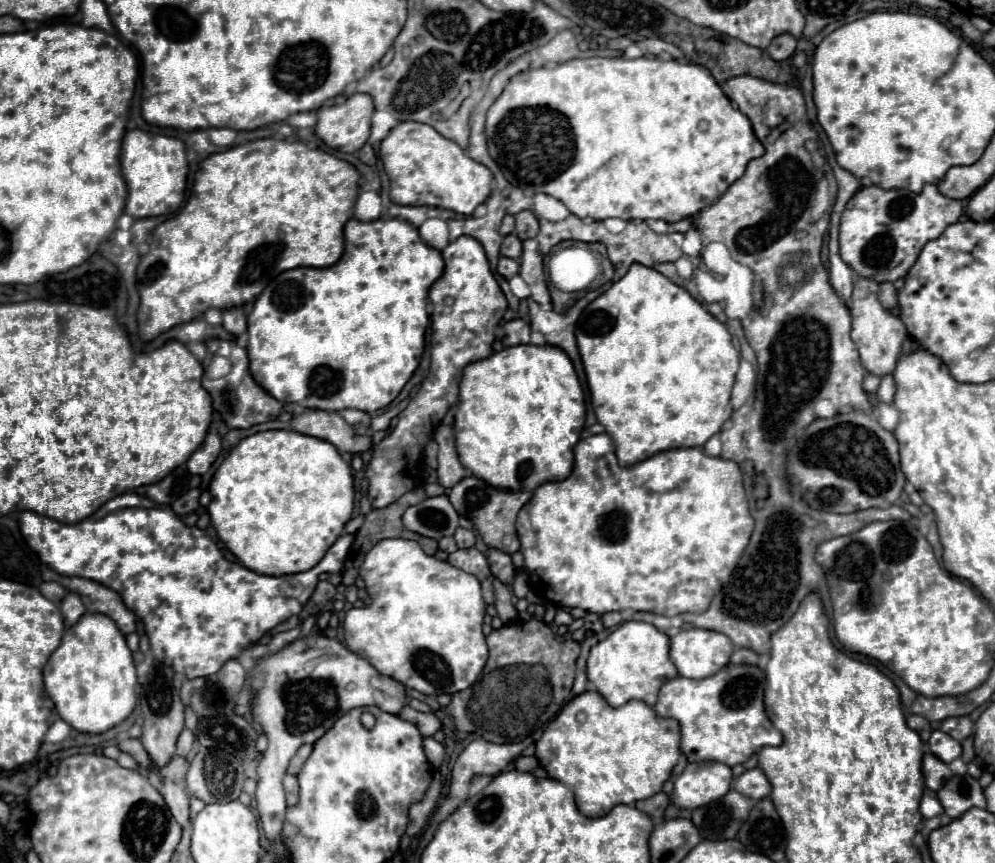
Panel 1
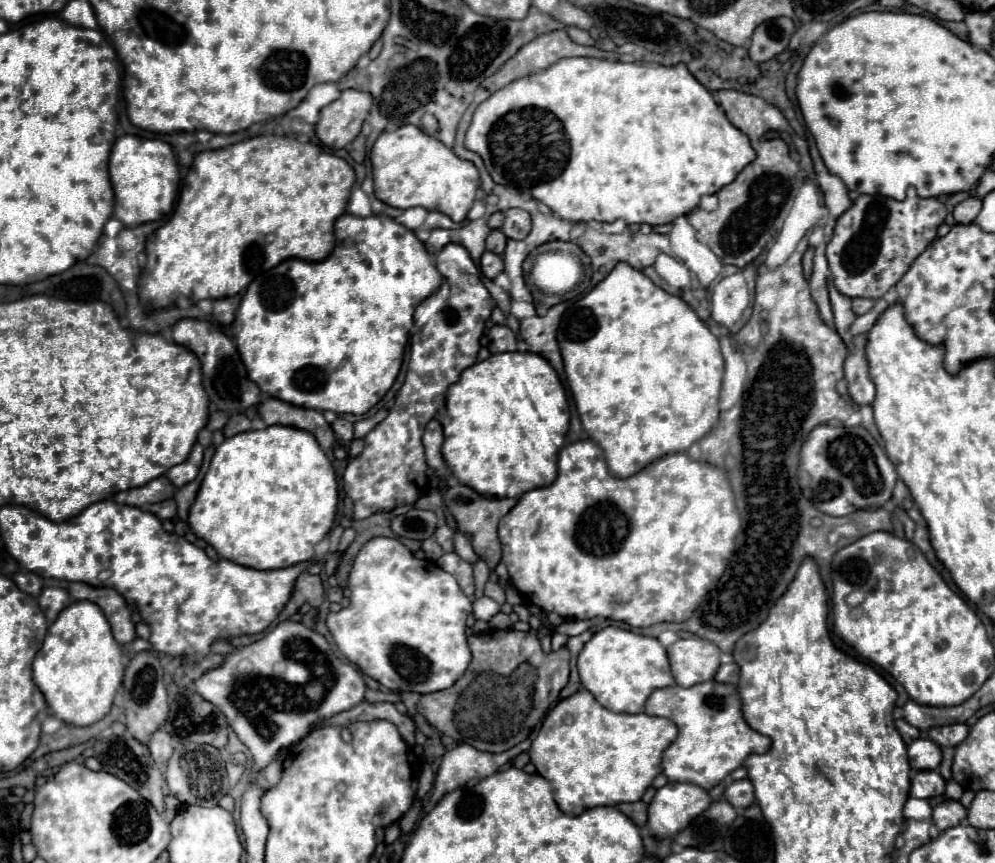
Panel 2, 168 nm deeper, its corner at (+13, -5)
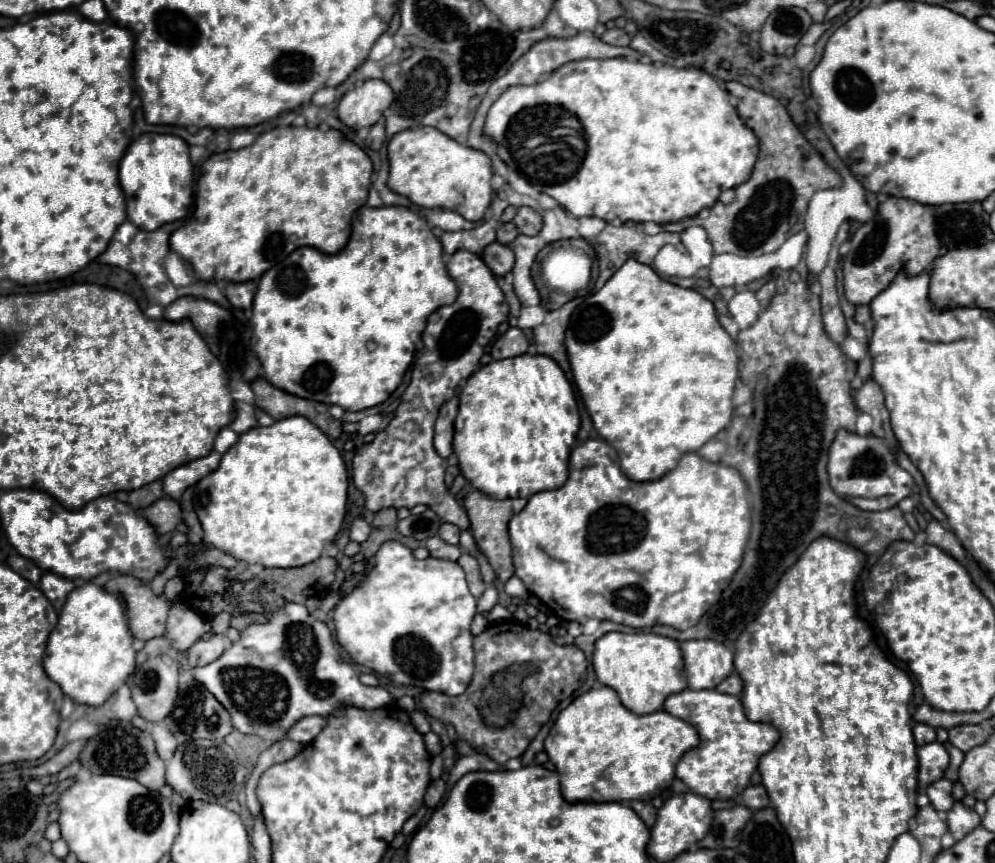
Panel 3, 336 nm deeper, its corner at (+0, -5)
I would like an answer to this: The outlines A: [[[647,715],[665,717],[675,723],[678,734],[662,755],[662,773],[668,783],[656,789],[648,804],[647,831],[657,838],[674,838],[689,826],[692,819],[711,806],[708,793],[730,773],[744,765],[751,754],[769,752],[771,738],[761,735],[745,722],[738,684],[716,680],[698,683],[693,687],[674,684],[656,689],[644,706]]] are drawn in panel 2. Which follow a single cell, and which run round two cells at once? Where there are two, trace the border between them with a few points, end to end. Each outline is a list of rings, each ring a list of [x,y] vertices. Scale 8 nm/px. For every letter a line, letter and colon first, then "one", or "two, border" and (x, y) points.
A: two, border (668, 782), (694, 782), (707, 792)

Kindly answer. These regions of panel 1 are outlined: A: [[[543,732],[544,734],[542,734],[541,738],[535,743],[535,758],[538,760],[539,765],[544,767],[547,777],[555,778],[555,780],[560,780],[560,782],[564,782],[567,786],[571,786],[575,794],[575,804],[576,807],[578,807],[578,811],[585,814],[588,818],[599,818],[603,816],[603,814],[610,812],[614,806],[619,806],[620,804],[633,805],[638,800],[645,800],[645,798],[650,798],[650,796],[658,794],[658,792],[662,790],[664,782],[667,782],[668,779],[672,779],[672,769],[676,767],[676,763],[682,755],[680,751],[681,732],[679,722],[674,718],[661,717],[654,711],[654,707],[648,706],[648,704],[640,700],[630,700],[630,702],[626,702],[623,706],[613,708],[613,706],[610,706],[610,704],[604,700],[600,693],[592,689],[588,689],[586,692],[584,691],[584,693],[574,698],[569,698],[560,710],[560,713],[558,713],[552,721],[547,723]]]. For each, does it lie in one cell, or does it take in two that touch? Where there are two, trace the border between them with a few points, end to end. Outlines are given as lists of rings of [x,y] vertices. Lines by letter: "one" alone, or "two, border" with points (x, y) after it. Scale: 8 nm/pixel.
A: one

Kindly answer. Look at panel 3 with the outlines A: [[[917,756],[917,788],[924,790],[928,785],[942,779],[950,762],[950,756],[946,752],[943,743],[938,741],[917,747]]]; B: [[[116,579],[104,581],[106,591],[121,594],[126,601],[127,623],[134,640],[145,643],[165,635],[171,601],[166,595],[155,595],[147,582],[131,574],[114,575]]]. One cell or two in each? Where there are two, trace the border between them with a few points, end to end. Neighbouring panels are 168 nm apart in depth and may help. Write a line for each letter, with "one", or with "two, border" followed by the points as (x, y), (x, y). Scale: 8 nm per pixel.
A: one
B: one

